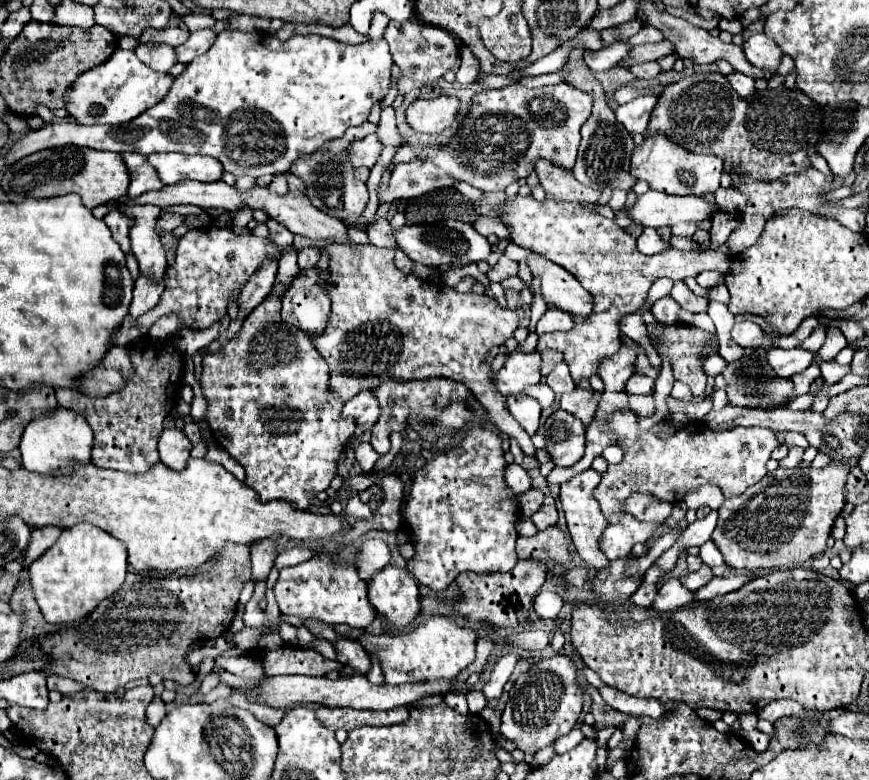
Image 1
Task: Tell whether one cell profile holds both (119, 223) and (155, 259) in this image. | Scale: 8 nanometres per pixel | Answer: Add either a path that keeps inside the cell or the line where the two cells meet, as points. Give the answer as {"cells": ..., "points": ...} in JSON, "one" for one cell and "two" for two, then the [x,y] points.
{"cells":"two","points":[[118,208],[123,213],[129,215],[129,217],[132,217],[134,221],[129,235],[132,253]]}

